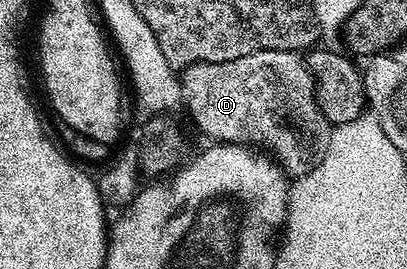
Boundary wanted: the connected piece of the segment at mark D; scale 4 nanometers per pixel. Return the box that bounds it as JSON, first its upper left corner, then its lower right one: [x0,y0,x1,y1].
[180,51,332,179]

